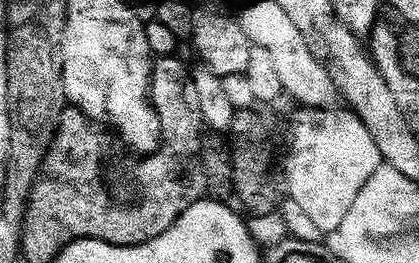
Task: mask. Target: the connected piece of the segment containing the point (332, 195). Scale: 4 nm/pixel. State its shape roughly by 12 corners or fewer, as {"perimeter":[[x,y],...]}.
{"perimeter":[[350,108],[298,111],[285,193],[331,233],[379,169]]}

